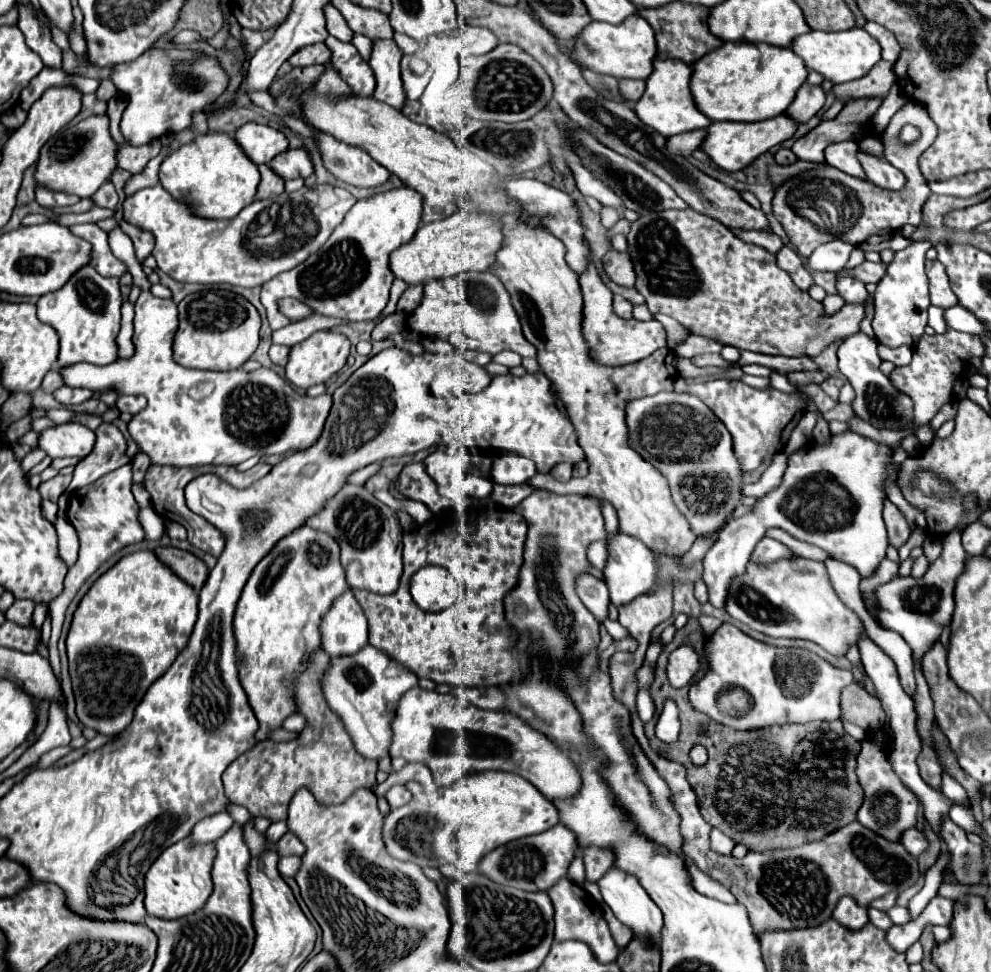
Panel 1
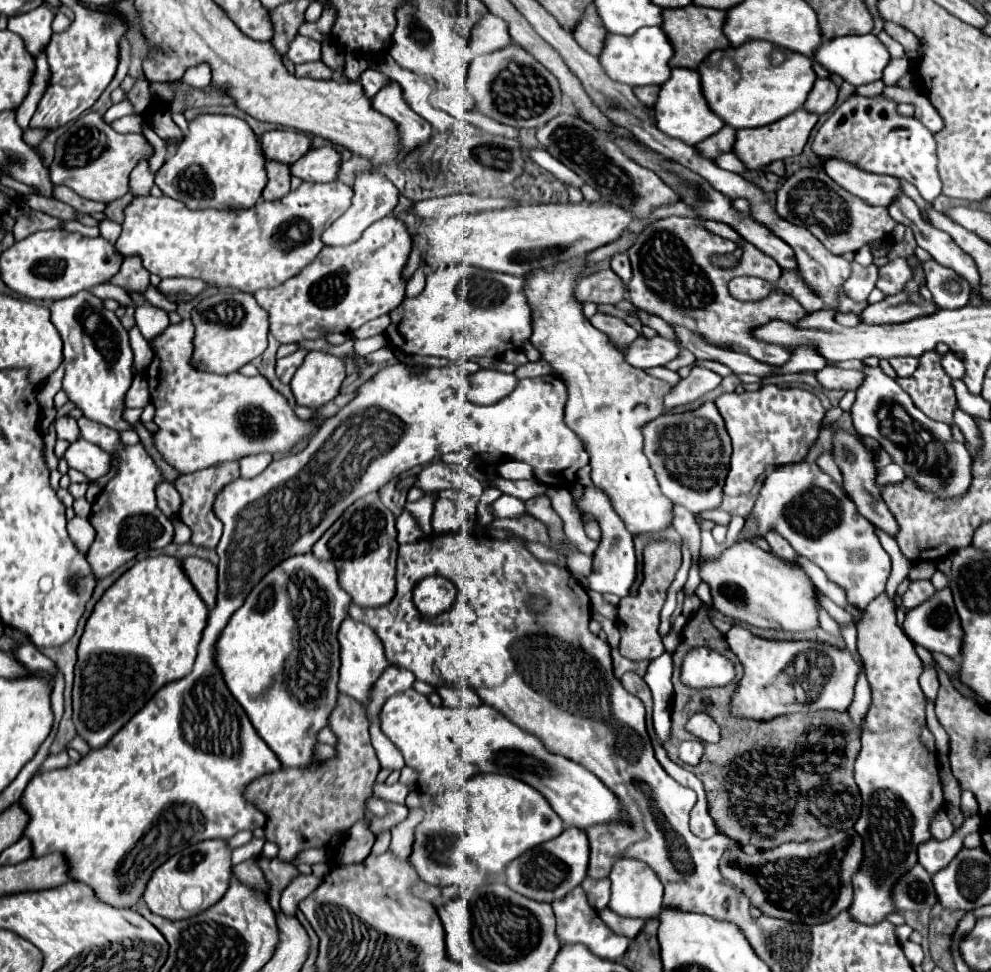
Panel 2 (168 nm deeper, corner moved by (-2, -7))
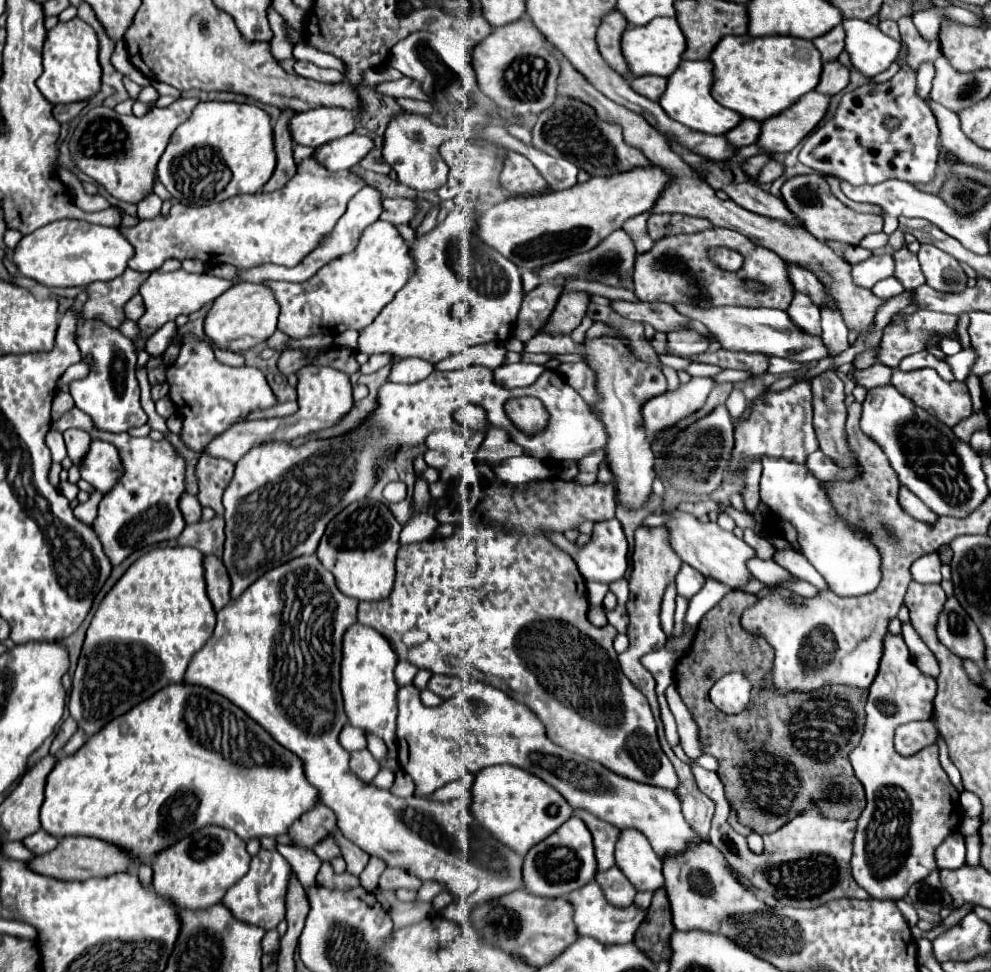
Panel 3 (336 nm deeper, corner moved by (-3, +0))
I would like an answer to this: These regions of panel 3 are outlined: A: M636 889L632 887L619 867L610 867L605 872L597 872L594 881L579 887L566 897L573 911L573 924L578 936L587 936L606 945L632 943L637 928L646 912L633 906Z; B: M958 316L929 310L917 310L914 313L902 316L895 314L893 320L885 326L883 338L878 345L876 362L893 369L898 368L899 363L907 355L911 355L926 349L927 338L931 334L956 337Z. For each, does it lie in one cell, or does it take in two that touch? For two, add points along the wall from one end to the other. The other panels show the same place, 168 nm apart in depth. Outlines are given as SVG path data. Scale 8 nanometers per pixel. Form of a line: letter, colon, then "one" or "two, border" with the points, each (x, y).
A: two, border (594, 879), (603, 896), (611, 904), (618, 907), (625, 907), (631, 904)
B: one

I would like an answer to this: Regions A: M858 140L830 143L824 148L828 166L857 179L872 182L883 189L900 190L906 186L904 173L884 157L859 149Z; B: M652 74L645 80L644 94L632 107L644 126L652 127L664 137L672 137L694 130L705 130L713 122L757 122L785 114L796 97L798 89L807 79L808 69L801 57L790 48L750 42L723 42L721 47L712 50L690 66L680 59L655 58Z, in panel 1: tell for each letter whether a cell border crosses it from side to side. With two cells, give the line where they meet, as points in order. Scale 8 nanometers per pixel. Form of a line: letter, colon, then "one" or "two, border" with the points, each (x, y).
A: two, border (858, 147), (856, 158), (867, 179)
B: two, border (692, 66), (688, 81), (691, 97), (695, 106), (712, 122)

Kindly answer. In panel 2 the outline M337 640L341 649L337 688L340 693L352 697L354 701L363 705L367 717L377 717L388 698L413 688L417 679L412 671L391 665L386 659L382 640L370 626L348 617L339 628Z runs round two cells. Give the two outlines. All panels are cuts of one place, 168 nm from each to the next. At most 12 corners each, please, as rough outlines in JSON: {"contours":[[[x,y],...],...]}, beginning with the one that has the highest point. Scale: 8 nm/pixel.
{"contours":[[[343,620],[340,693],[365,706],[391,665],[370,626]],[[388,666],[376,681],[367,717],[380,715],[388,698],[416,680],[406,668]]]}

